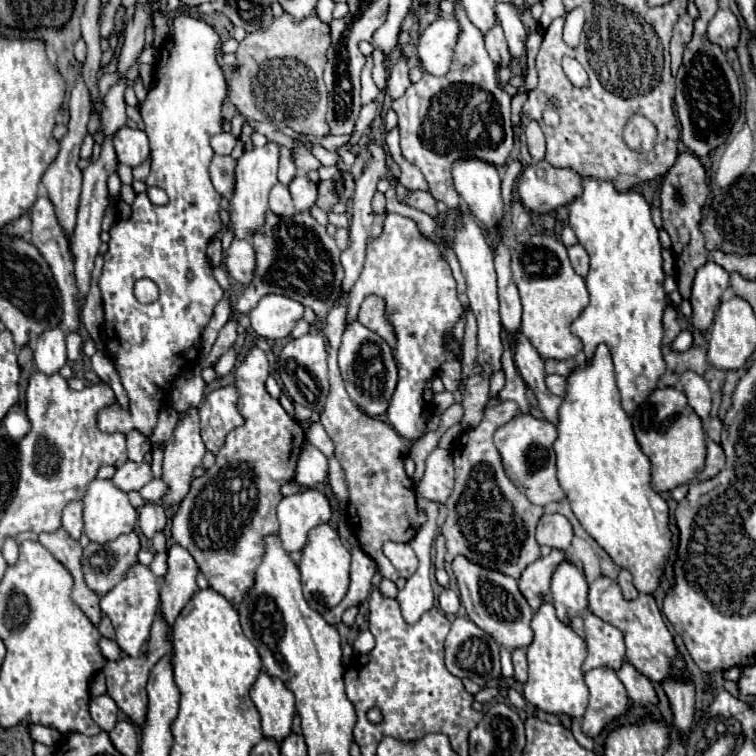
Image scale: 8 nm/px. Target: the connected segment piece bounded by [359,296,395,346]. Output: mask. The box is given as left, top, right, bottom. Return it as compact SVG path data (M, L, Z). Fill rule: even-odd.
M369 296L359 310L359 322L365 324L369 330L377 332L385 342L395 346L395 334L391 324L385 316L385 302L379 296Z

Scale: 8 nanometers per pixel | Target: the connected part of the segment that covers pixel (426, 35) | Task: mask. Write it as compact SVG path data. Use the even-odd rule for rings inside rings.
M439 16L421 32L417 54L421 58L421 66L427 72L435 76L443 76L449 70L459 32L461 32L461 26L453 16L449 18Z

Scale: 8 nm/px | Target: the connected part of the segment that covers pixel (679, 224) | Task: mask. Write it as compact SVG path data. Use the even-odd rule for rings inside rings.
M691 152L679 154L673 168L665 174L663 186L661 186L661 212L663 212L663 228L671 236L673 242L673 256L677 260L679 272L677 272L677 284L679 292L685 300L691 296L691 284L693 276L697 274L697 268L701 268L707 262L707 250L705 250L705 236L699 230L699 222L703 218L701 210L707 200L707 174L703 164L697 156Z

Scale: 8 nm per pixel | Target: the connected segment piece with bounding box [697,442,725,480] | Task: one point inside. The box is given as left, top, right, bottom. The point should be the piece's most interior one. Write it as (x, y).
(715, 456)

